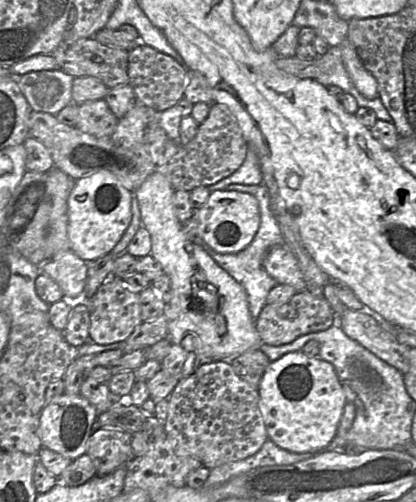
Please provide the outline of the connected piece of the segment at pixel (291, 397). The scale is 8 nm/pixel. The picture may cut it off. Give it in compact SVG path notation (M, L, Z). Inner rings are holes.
M301 351L269 364L258 387L268 439L294 453L319 453L335 439L347 403L333 365Z

